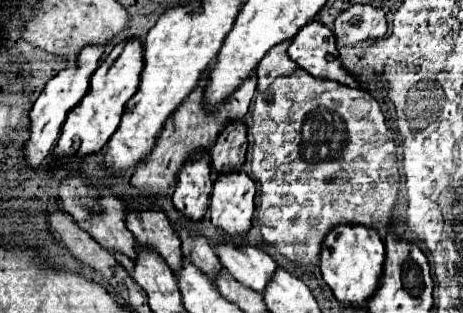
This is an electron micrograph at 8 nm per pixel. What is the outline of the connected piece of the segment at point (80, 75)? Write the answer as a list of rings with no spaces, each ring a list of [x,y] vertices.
[[[88,46],[86,50],[82,50],[82,54],[78,56],[78,64],[76,68],[66,68],[60,74],[56,74],[46,88],[42,90],[42,94],[38,96],[38,100],[34,102],[32,110],[30,110],[30,134],[28,140],[22,146],[22,158],[26,160],[26,166],[36,170],[42,160],[48,156],[48,152],[52,150],[54,142],[58,140],[60,128],[66,120],[66,114],[82,100],[82,96],[88,90],[88,82],[90,76],[96,72],[98,64],[100,64],[100,56],[102,56],[102,46]]]

